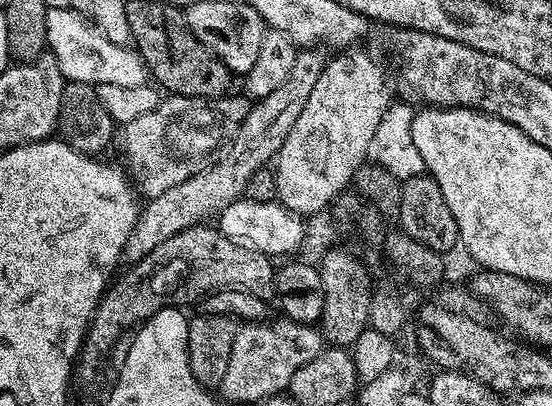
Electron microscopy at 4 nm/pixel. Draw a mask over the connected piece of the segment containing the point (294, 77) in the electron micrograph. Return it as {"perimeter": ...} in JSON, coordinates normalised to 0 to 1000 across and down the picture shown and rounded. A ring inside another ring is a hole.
{"perimeter":[[[576,116],[545,118],[536,150],[529,150],[529,180],[522,200],[514,200],[507,219],[486,229],[486,239],[466,246],[447,271],[442,298],[428,318],[420,350],[408,365],[400,389],[362,426],[341,436],[341,446],[326,446],[326,456],[312,456],[312,466],[303,466],[299,475],[263,493],[264,510],[261,500],[252,517],[246,554],[239,574],[232,574],[232,594],[221,616],[223,640],[230,650],[254,645],[268,633],[268,623],[275,623],[275,613],[283,613],[283,603],[297,603],[304,584],[319,584],[319,574],[333,564],[386,542],[417,500],[440,488],[451,438],[502,384],[522,328],[529,328],[529,308],[536,308],[536,288],[543,288],[551,259],[558,259],[558,236],[572,212],[572,200],[580,200],[580,180],[587,180],[594,153],[589,131],[589,123]]]}

